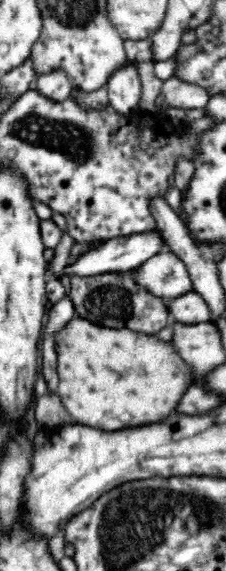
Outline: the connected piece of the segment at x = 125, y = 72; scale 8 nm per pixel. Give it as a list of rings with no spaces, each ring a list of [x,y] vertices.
[[[133,64],[115,70],[107,82],[110,107],[120,114],[128,114],[138,108],[142,94],[140,77]]]

